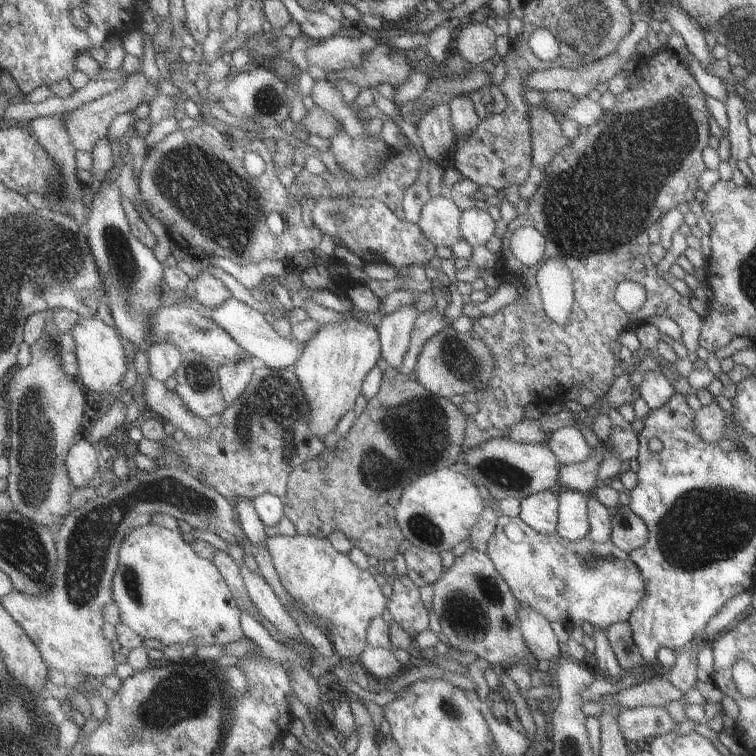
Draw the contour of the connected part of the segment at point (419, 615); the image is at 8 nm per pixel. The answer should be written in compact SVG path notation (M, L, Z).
M405 575L396 578L387 608L394 620L412 638L429 628L429 614L423 605L419 587Z

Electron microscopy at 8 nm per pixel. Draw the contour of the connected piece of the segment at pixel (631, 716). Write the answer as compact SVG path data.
M665 706L630 707L619 712L616 718L620 736L633 748L647 738L673 731L676 725Z

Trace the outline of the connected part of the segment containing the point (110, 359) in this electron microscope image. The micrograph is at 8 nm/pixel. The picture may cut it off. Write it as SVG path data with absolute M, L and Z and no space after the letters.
M81 317L80 322L70 332L74 338L79 359L79 370L76 380L96 393L106 392L118 386L128 374L128 356L122 344L122 338L114 326L108 326L97 317Z

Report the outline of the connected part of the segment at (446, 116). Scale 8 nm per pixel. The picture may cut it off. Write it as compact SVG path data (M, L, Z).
M446 102L434 104L417 124L418 136L426 155L441 168L447 167L446 156L456 154L458 143L451 122L450 108Z

